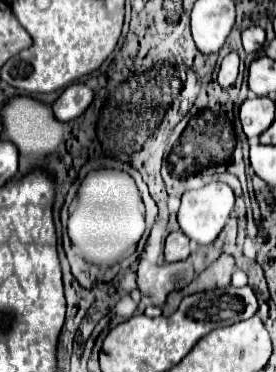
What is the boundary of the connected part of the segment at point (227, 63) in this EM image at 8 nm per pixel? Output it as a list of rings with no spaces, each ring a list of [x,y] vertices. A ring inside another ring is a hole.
[[[231,52],[223,58],[221,62],[221,68],[219,68],[219,76],[217,76],[217,82],[221,88],[229,88],[235,78],[237,78],[237,72],[239,72],[239,56],[237,52]]]

